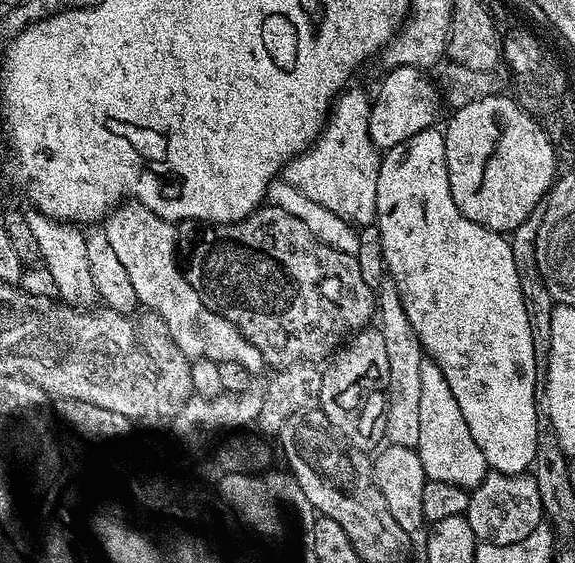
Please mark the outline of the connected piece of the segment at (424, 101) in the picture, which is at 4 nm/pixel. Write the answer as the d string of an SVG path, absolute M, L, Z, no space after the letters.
M397 65L385 76L370 106L370 138L382 151L404 143L404 139L412 139L412 135L420 135L420 131L435 128L444 110L444 98L427 70Z

